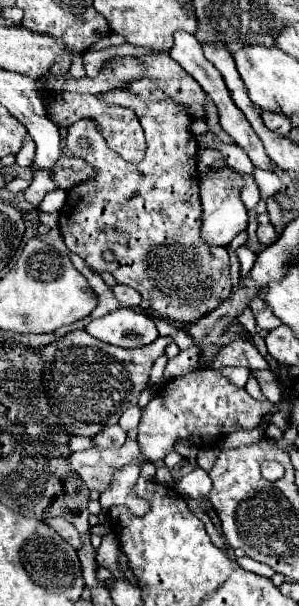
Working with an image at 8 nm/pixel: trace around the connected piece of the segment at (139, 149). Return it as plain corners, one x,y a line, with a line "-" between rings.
49,92
47,94
47,118
59,126
59,128
69,128
77,120
93,120
97,124
99,134
105,138
111,150
121,154
129,162
139,162
145,156
145,136
139,126
139,120
133,110
127,110
123,106
107,104
95,94
75,94
75,92

